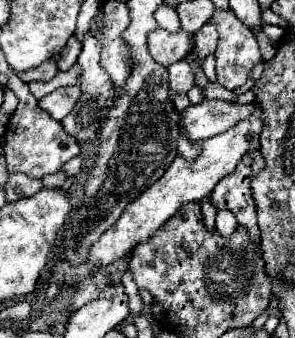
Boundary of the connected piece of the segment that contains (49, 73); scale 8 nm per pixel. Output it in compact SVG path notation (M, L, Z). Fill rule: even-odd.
M56 54L54 58L50 58L50 60L46 60L42 66L38 66L36 70L28 70L26 74L22 74L20 78L24 80L24 82L32 82L32 80L52 80L56 74L58 74L58 66L56 66L56 60L58 60L58 56L60 54Z

